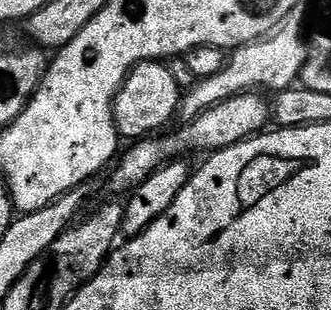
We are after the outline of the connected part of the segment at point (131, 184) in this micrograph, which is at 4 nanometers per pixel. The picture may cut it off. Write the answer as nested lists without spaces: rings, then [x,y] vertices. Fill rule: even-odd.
[[[260,94],[236,95],[203,113],[199,113],[195,118],[181,125],[185,127],[179,128],[178,131],[170,130],[168,133],[161,133],[156,137],[146,137],[126,146],[129,148],[126,149],[125,156],[123,156],[123,151],[120,158],[116,160],[117,168],[114,169],[113,176],[109,179],[110,189],[125,191],[124,193],[132,192],[134,187],[147,181],[147,177],[151,177],[151,173],[155,173],[164,163],[172,163],[175,159],[188,156],[188,151],[205,151],[204,153],[222,151],[231,145],[241,143],[245,139],[264,132],[271,119],[271,107],[266,100],[264,103],[257,95]]]

